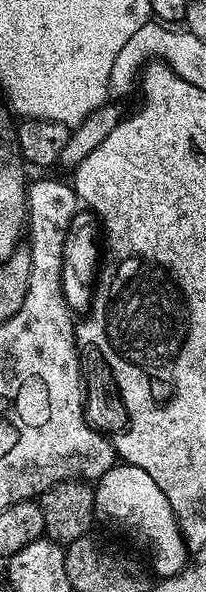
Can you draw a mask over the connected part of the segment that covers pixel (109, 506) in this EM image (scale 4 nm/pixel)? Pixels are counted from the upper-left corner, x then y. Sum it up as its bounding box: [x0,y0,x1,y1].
[94,461,186,576]

